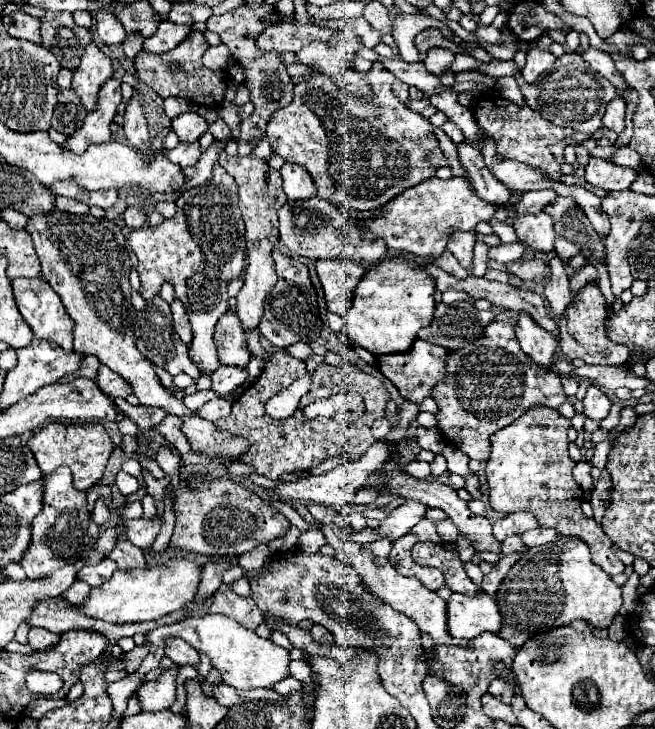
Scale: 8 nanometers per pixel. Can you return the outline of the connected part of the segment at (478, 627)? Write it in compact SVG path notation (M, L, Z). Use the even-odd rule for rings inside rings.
M482 592L476 598L452 594L446 602L448 634L460 640L472 640L484 632L498 632L502 618L492 596Z

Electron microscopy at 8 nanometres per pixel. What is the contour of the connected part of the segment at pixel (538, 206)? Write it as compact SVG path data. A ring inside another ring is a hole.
M544 188L544 190L532 190L528 194L522 194L522 198L518 200L516 204L516 214L532 214L532 212L542 212L542 208L552 202L552 196L554 192L550 188Z

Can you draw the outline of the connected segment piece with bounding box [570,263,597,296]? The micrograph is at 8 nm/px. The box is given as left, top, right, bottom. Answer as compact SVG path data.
M586 264L583 268L575 271L570 280L570 291L572 296L576 295L580 288L596 280L597 270L591 264Z

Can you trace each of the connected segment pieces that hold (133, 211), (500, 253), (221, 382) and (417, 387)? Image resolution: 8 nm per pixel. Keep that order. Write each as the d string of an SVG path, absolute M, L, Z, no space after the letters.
M132 206L132 208L126 208L124 220L126 220L126 226L128 226L128 228L138 230L138 228L142 228L142 226L148 224L148 214L144 212L144 208Z
M512 242L512 244L500 244L500 246L490 248L488 256L494 258L494 260L498 260L498 262L502 262L502 264L510 264L510 262L522 258L524 250L526 248L524 248L522 242Z
M220 366L216 372L212 372L212 390L216 394L230 394L234 392L244 380L248 378L246 370L236 370L236 366Z
M418 338L408 352L386 354L386 356L378 356L376 360L378 360L380 372L398 388L402 398L420 404L426 396L430 396L432 386L436 386L436 382L440 382L440 378L444 378L444 358L446 358L446 354L448 354L446 348L440 348L436 344L430 344L430 342Z

